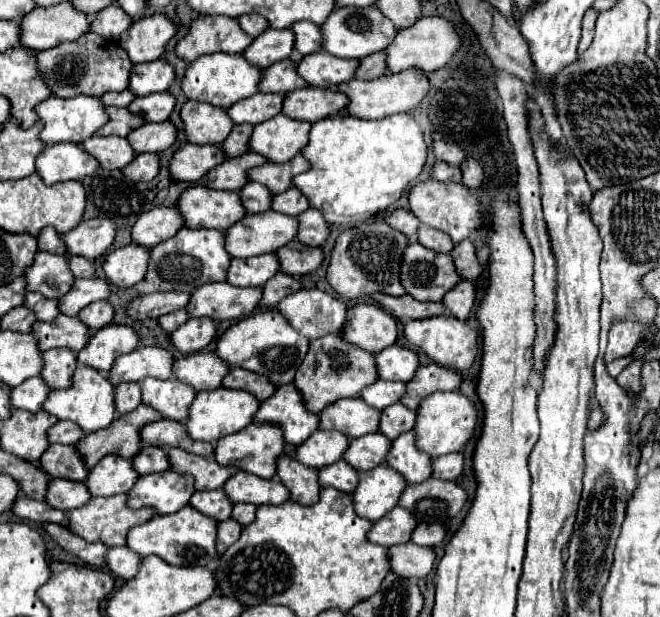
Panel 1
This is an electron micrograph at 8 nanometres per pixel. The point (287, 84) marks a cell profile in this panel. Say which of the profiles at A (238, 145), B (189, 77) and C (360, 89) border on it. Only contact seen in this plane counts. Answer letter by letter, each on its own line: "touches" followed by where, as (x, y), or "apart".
A: apart
B: touches (258, 81)
C: apart

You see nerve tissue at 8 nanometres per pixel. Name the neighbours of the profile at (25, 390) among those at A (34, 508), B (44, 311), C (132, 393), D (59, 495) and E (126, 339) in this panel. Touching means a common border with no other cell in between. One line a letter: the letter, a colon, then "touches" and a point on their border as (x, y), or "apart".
A: apart
B: apart
C: apart
D: apart
E: apart

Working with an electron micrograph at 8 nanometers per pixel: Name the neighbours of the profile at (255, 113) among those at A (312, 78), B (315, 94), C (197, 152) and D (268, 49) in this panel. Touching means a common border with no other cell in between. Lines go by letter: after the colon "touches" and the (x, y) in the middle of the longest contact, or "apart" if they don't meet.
A: apart
B: touches (282, 102)
C: apart
D: apart

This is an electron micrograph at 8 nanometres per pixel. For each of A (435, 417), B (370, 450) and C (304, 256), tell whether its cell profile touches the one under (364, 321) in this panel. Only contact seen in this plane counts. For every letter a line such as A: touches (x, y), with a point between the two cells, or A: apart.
A: apart
B: apart
C: apart

